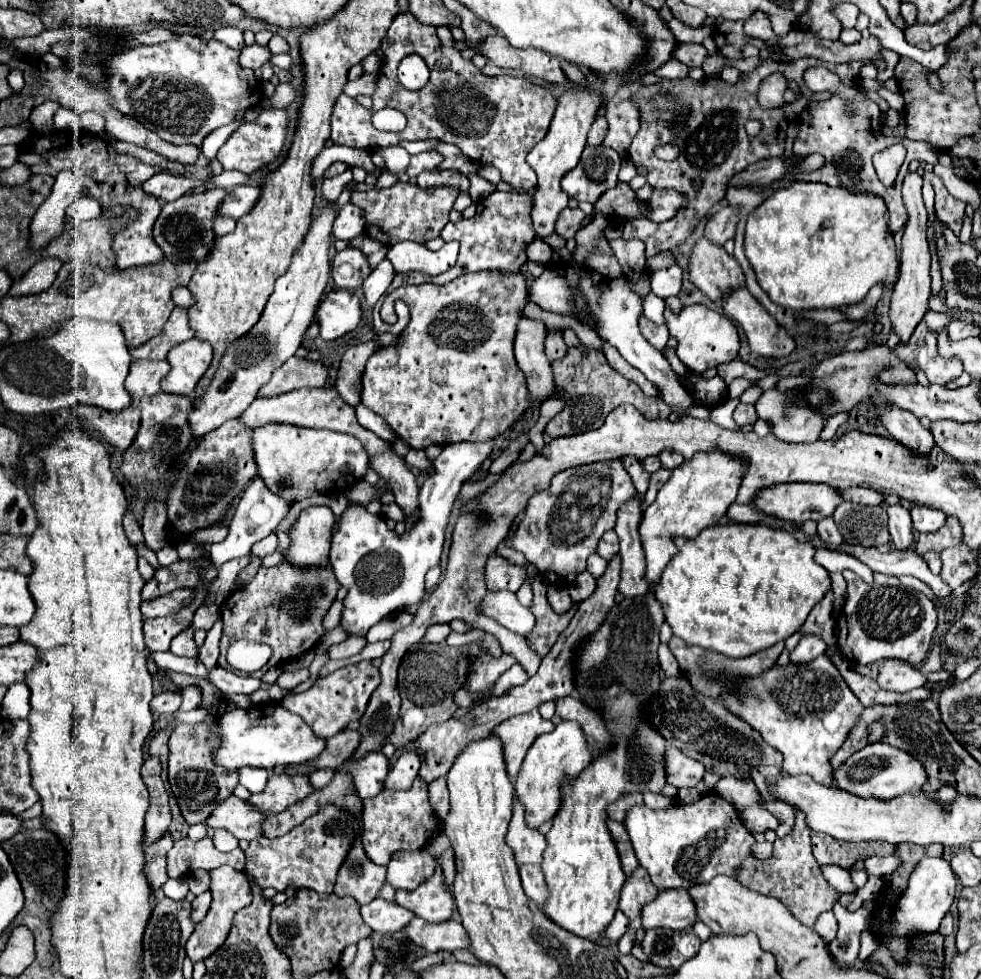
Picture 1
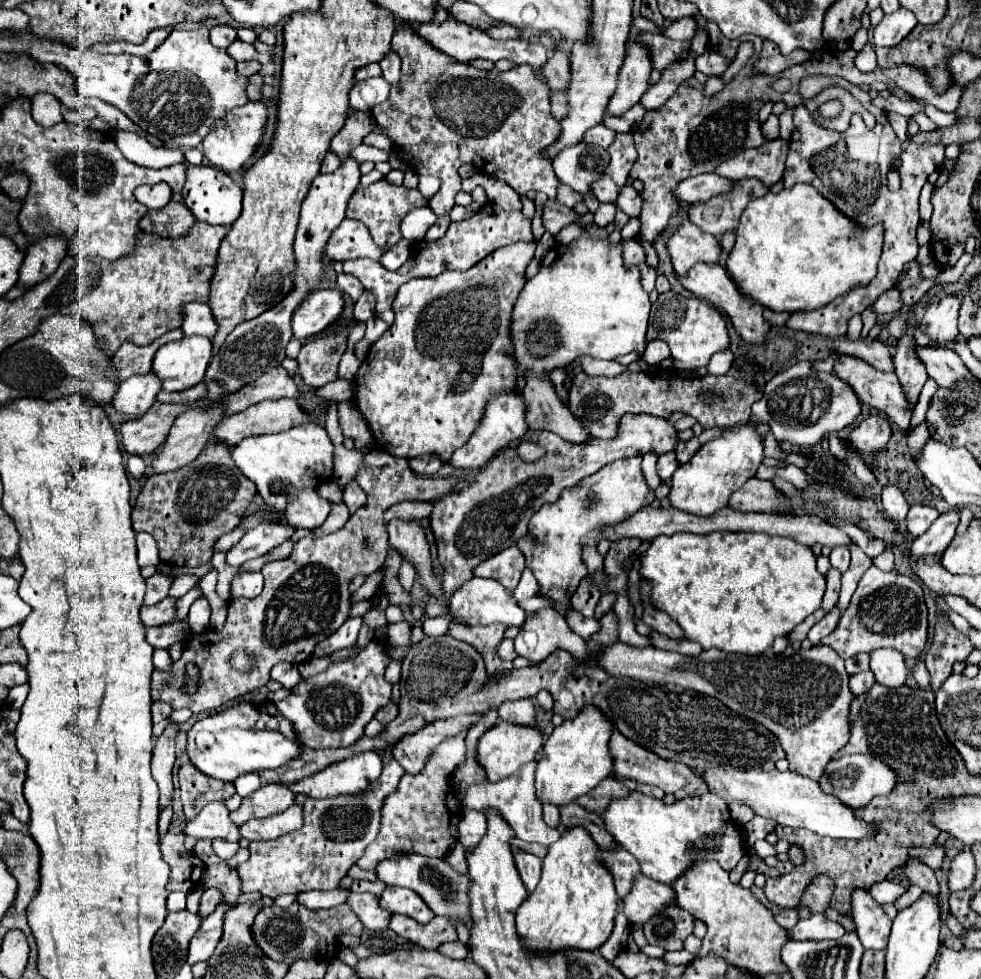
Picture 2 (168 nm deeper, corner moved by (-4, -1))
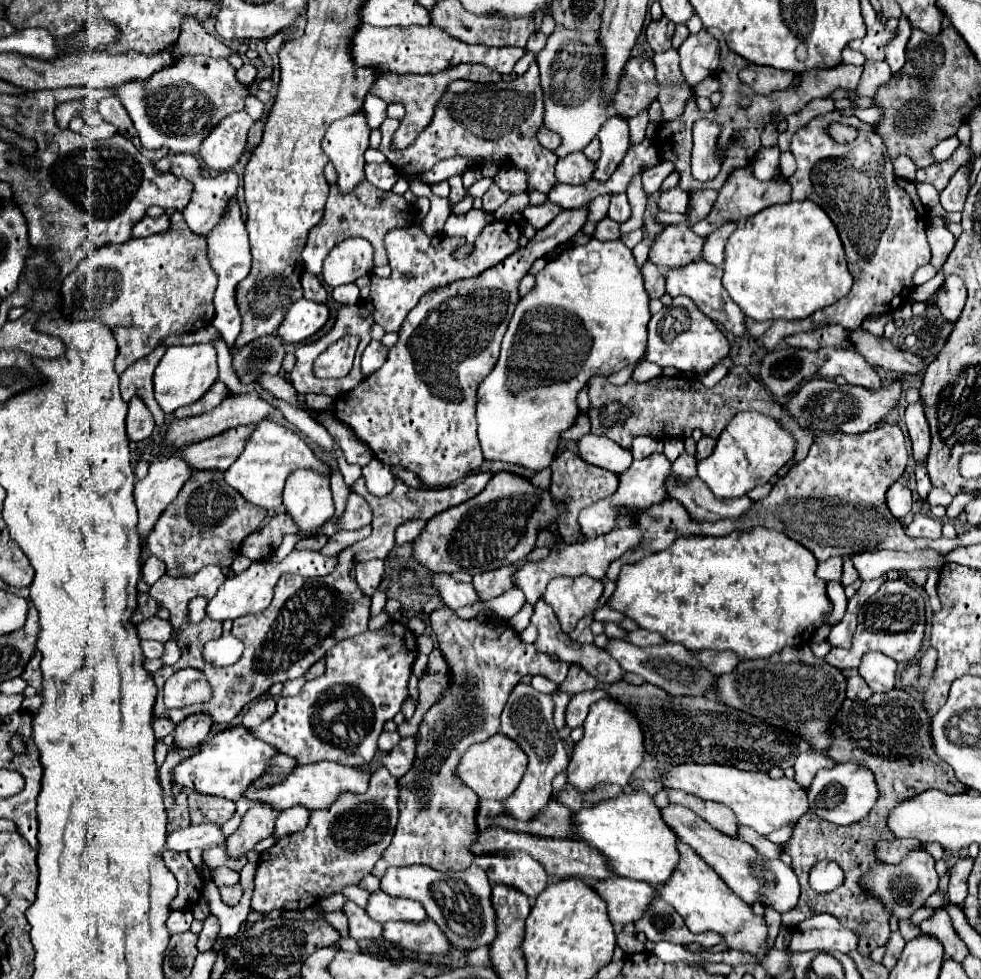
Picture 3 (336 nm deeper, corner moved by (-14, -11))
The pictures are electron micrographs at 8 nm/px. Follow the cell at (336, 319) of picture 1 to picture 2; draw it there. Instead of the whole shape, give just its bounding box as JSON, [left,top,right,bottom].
[293,290,343,340]

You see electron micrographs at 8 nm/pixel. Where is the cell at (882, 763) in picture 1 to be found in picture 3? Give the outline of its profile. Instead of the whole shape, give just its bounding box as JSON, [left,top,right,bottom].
[809,762,879,826]

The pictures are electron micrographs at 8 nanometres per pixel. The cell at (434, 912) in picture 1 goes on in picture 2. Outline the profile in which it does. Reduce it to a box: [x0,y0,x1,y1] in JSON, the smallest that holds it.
[379,886,433,924]

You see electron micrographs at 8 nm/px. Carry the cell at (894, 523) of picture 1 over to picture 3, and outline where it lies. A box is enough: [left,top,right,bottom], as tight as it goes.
[887,482,913,518]

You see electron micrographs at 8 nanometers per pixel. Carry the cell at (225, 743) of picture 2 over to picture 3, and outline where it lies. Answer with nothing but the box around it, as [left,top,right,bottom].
[173,726,277,800]

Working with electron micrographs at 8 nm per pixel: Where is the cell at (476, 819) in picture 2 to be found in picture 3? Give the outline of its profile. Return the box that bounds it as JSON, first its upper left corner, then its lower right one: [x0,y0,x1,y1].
[381,864,497,950]

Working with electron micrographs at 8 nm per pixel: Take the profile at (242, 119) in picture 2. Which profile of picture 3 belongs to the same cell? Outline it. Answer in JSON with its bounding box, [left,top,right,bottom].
[199,110,255,172]

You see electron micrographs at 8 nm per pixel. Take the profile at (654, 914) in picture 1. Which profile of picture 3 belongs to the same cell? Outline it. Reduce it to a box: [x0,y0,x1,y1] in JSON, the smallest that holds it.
[585,878,657,926]

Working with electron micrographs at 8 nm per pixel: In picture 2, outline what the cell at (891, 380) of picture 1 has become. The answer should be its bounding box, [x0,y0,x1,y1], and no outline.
[831,336,895,372]

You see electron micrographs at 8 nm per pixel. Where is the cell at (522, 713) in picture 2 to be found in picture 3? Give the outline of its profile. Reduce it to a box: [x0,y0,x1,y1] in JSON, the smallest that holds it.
[501,684,567,822]

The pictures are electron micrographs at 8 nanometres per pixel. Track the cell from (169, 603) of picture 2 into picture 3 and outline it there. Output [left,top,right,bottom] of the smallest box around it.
[139,618,171,642]

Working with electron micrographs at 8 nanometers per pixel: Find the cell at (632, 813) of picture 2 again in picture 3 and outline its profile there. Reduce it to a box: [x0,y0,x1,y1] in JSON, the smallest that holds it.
[575,790,681,888]

